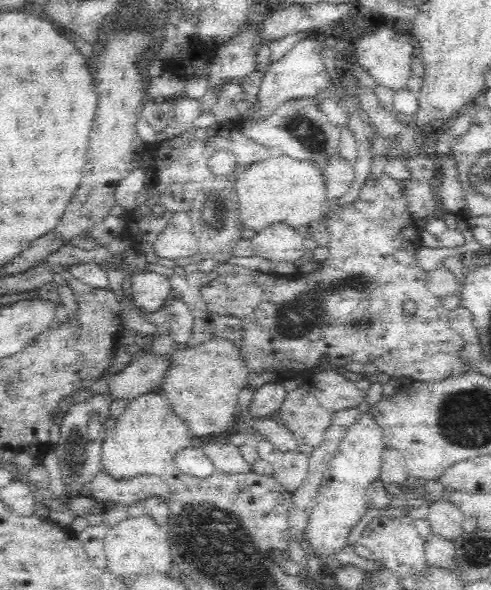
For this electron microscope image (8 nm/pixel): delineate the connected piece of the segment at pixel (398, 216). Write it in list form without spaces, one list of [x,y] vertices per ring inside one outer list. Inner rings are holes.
[[[386,173],[382,174],[380,179],[372,180],[371,178],[366,181],[364,187],[362,187],[358,199],[346,205],[344,210],[334,210],[330,211],[328,214],[328,231],[330,232],[329,242],[326,244],[328,247],[329,254],[327,255],[326,260],[324,261],[324,267],[312,275],[301,275],[296,273],[289,273],[282,271],[274,274],[264,274],[258,270],[251,270],[250,267],[242,267],[240,265],[235,265],[231,270],[238,274],[246,274],[253,278],[256,282],[256,285],[260,288],[261,291],[261,300],[257,302],[256,307],[248,315],[242,316],[241,318],[236,316],[227,316],[220,313],[211,312],[205,306],[204,300],[202,299],[200,288],[202,283],[208,281],[208,276],[206,273],[201,273],[196,271],[193,273],[183,274],[183,275],[174,275],[170,277],[170,282],[172,282],[172,287],[176,290],[176,297],[182,303],[187,305],[187,308],[192,311],[195,317],[193,325],[193,334],[192,337],[181,343],[179,349],[181,350],[192,350],[200,347],[200,345],[206,344],[212,339],[223,339],[227,341],[237,352],[241,352],[243,360],[247,360],[248,356],[255,356],[256,352],[260,352],[260,359],[250,359],[250,363],[244,363],[245,369],[248,370],[248,377],[245,383],[246,389],[250,391],[258,391],[260,387],[265,386],[268,383],[273,383],[272,375],[252,375],[252,369],[260,371],[260,369],[268,369],[268,371],[276,371],[278,377],[282,379],[290,379],[292,376],[299,375],[304,371],[313,371],[321,363],[330,363],[330,365],[337,365],[339,368],[342,368],[348,363],[363,363],[368,365],[372,363],[378,372],[387,373],[391,377],[408,377],[412,378],[415,381],[439,381],[448,377],[448,373],[464,373],[470,369],[464,369],[462,367],[462,361],[458,359],[462,347],[464,347],[464,339],[458,335],[450,326],[450,316],[448,316],[448,310],[442,304],[442,300],[439,297],[436,297],[430,293],[430,290],[427,286],[427,277],[428,272],[418,261],[418,251],[422,249],[422,238],[419,229],[417,229],[416,221],[412,219],[412,216],[407,210],[406,202],[404,198],[400,195],[399,192],[399,182],[396,179],[390,178]],[[406,301],[415,301],[417,305],[416,313],[408,314],[404,312],[404,303]]]

